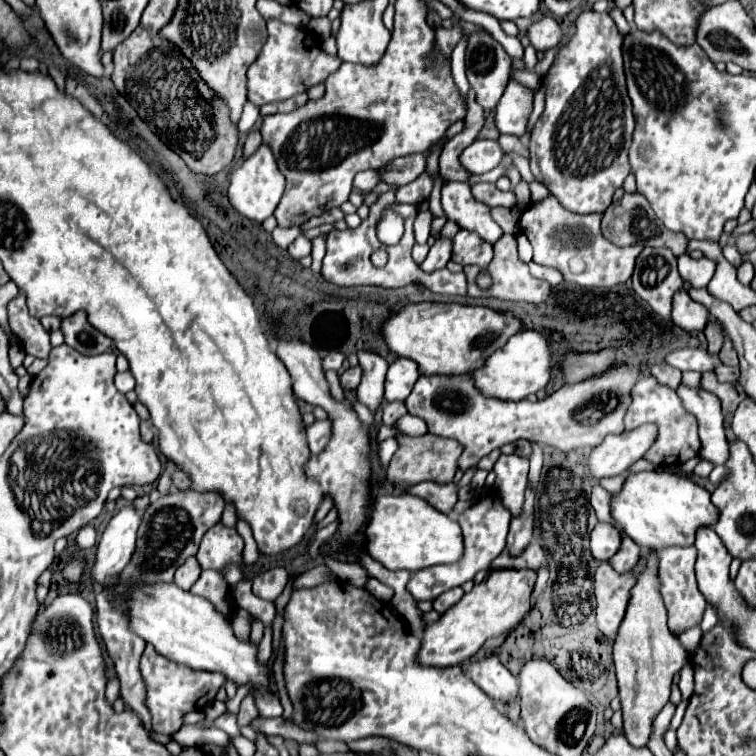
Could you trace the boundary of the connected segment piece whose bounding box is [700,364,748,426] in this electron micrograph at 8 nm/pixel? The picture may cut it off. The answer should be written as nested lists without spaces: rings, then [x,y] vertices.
[[[724,364],[714,372],[702,373],[700,384],[720,399],[726,426],[731,425],[738,405],[748,397],[738,382],[739,376],[738,366],[726,367]]]

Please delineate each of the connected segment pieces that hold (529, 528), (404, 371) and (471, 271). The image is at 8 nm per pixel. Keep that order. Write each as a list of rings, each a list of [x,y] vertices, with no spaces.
[[[527,488],[523,512],[511,520],[507,536],[507,548],[511,550],[511,554],[519,554],[519,550],[523,550],[523,546],[527,546],[527,542],[533,540],[533,502],[535,490]]]
[[[397,358],[389,370],[387,370],[387,378],[385,378],[385,400],[393,402],[393,400],[405,400],[415,382],[419,380],[421,372],[417,362],[411,362],[407,358]]]
[[[503,234],[493,244],[493,248],[495,248],[495,256],[493,256],[493,260],[489,264],[489,274],[493,278],[493,286],[489,290],[479,290],[477,284],[475,284],[475,276],[479,274],[479,266],[467,266],[465,268],[465,276],[467,276],[467,284],[469,284],[469,290],[467,290],[469,296],[485,296],[485,298],[493,296],[493,298],[501,298],[501,300],[531,302],[531,304],[539,304],[539,302],[543,302],[549,296],[551,286],[547,282],[543,282],[543,280],[533,278],[529,274],[527,264],[519,260],[519,256],[517,256],[517,240],[515,240],[513,234]]]

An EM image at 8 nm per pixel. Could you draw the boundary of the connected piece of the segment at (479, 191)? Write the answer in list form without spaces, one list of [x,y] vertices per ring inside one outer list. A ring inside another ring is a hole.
[[[475,184],[471,186],[473,198],[487,204],[489,208],[493,206],[507,206],[513,208],[515,206],[515,194],[513,192],[501,192],[495,184]]]

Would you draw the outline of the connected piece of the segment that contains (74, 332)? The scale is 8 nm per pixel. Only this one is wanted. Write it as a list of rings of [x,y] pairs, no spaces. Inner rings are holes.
[[[79,310],[61,320],[61,332],[65,334],[65,344],[81,354],[103,354],[109,352],[113,342],[87,322],[87,312]]]

